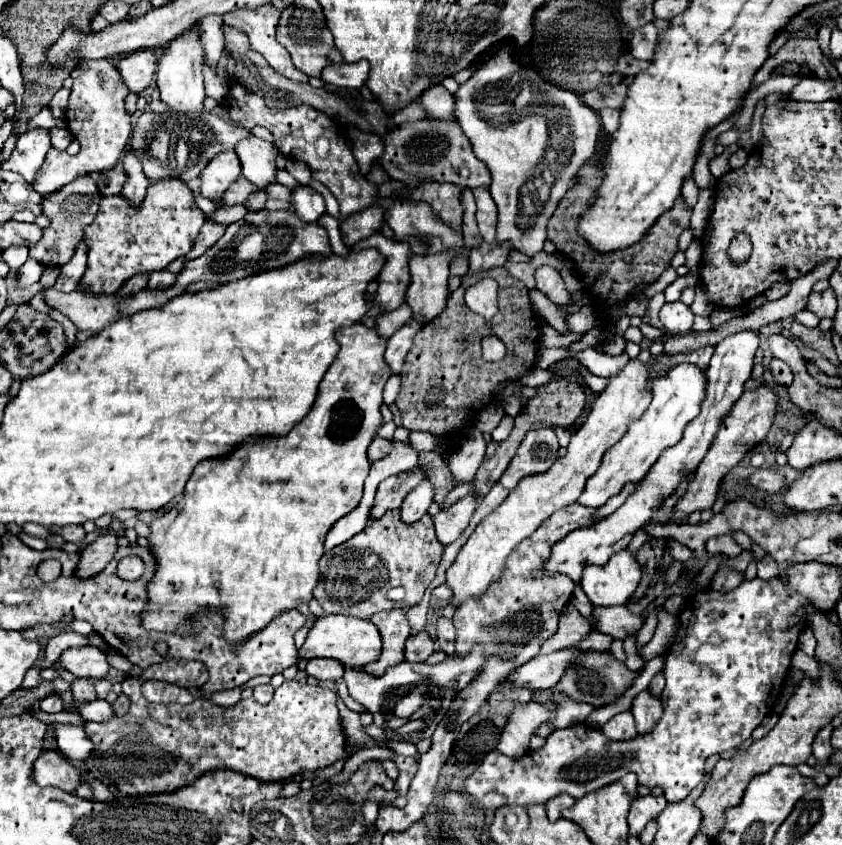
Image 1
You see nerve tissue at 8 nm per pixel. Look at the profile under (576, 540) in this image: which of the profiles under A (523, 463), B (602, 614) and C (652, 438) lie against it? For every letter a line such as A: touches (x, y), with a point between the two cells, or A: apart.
A: apart
B: apart
C: touches (683, 428)

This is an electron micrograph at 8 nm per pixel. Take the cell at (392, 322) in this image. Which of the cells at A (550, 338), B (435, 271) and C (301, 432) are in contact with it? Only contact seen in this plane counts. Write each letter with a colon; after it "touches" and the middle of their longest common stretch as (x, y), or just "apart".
A: apart
B: touches (409, 311)
C: touches (378, 334)

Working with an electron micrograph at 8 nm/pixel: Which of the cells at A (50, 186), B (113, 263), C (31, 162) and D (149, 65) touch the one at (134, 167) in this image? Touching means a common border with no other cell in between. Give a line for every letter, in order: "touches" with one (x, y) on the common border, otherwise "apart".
A: touches (123, 153)
B: touches (142, 203)
C: apart
D: apart

